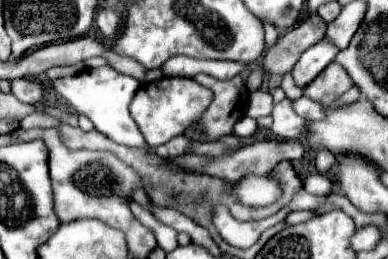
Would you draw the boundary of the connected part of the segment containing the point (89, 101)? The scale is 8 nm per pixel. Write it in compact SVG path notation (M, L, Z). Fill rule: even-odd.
M99 67L99 69L83 69L81 73L73 75L73 77L61 77L61 79L55 79L53 81L53 89L59 97L63 97L79 115L87 115L95 129L101 131L103 135L107 135L109 139L113 139L115 143L121 143L121 145L127 145L127 147L145 147L153 153L157 153L159 157L163 159L173 159L177 155L183 155L189 147L189 139L187 137L175 137L171 141L167 141L165 145L157 147L157 149L151 149L147 147L137 123L133 121L131 113L129 113L129 103L131 99L135 97L137 89L139 89L139 81L129 77L129 75L123 75L111 67Z

